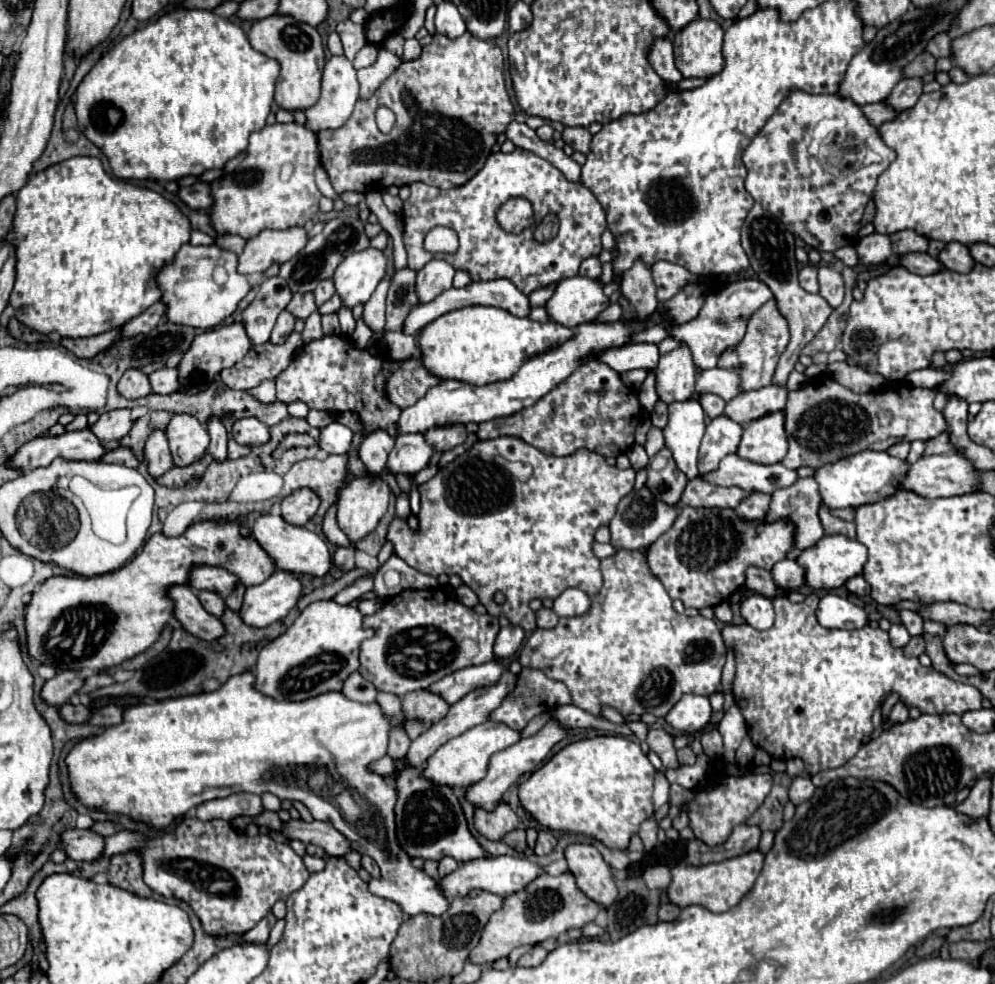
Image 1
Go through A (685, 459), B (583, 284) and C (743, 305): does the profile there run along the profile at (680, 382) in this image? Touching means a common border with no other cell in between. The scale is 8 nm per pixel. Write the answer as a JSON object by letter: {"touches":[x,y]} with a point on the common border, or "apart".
{"A":{"touches":[679,400]},"B":"apart","C":{"touches":[691,356]}}

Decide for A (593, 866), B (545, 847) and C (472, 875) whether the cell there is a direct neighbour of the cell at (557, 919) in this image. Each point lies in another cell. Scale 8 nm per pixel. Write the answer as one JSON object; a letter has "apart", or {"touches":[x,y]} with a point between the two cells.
{"A":{"touches":[584,893]},"B":"apart","C":{"touches":[525,886]}}

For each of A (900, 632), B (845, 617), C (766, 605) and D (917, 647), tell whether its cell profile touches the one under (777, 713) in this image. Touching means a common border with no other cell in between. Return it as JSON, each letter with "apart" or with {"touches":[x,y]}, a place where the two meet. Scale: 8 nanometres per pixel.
{"A":{"touches":[892,642]},"B":{"touches":[833,628]},"C":{"touches":[767,628]},"D":{"touches":[908,655]}}

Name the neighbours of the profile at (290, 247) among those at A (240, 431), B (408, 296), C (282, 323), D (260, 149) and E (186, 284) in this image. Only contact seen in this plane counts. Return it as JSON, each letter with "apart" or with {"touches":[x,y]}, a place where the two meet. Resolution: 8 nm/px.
{"A":"apart","B":"apart","C":"apart","D":{"touches":[277,229]},"E":{"touches":[239,270]}}

